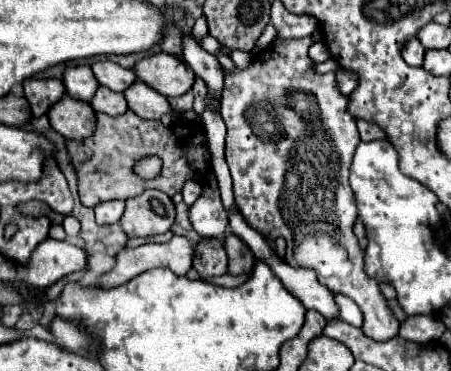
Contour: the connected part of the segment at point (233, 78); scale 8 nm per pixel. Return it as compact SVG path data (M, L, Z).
M275 38L269 46L273 46L273 50L265 50L261 52L257 58L253 58L253 62L247 68L235 68L233 72L223 72L223 102L221 102L221 114L223 120L227 124L227 150L225 150L225 158L233 176L233 192L235 192L235 206L239 208L239 212L243 214L243 218L247 220L247 224L251 228L255 228L261 234L267 234L271 238L283 236L287 240L287 254L285 254L285 262L289 262L293 268L311 268L315 270L319 276L317 280L321 284L325 284L331 292L335 294L343 294L347 298L351 298L363 312L363 334L373 338L373 340L389 340L395 338L399 334L399 320L393 316L385 296L379 290L379 284L375 280L371 280L365 270L363 270L363 250L357 244L357 238L353 234L353 226L351 226L351 216L353 222L357 220L357 208L355 202L351 206L351 186L349 186L349 166L351 166L351 158L353 158L353 150L359 144L359 132L355 126L355 118L349 114L347 104L349 104L349 96L343 96L337 88L337 80L335 80L335 72L327 72L327 74L319 74L313 70L313 60L307 54L307 48L313 44L313 38L297 38L297 40L283 40L283 38Z

